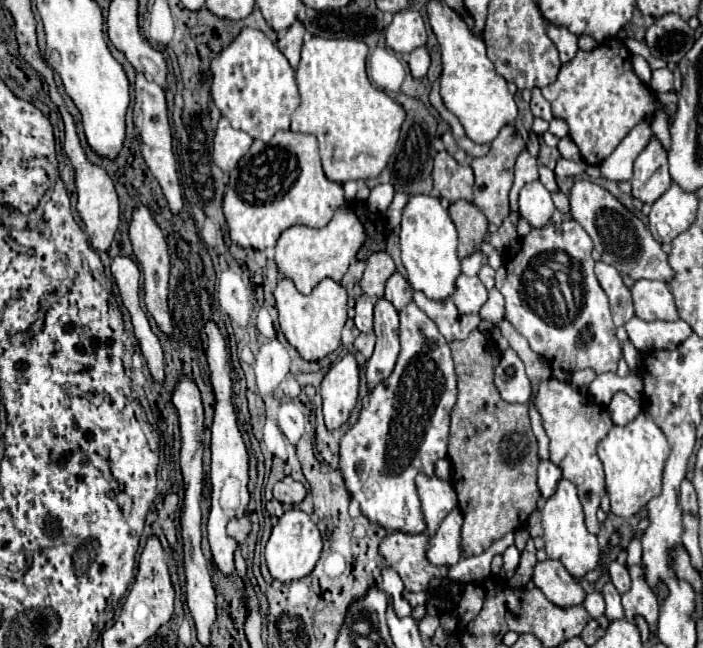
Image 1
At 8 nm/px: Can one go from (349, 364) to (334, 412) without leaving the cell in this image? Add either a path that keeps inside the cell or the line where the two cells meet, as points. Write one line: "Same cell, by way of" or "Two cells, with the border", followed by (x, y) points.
Same cell, by way of (335, 387)

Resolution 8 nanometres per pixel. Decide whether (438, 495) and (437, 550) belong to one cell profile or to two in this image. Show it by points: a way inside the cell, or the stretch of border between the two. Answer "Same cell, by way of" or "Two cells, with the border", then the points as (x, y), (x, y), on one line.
Two cells, with the border (429, 538), (433, 537), (433, 534), (436, 533), (439, 526), (443, 523), (443, 520), (458, 507)

